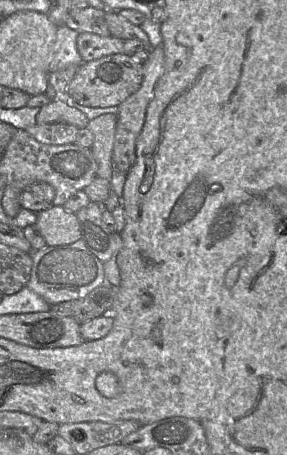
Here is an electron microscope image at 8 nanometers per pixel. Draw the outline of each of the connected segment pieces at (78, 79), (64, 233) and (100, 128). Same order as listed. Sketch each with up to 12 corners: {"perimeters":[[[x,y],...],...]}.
{"perimeters":[[[124,52],[84,62],[68,86],[77,104],[122,104],[143,64]],[[52,206],[36,225],[48,246],[82,238],[76,214]],[[115,114],[90,120],[95,138],[91,151],[97,176],[107,181],[113,173]]]}

